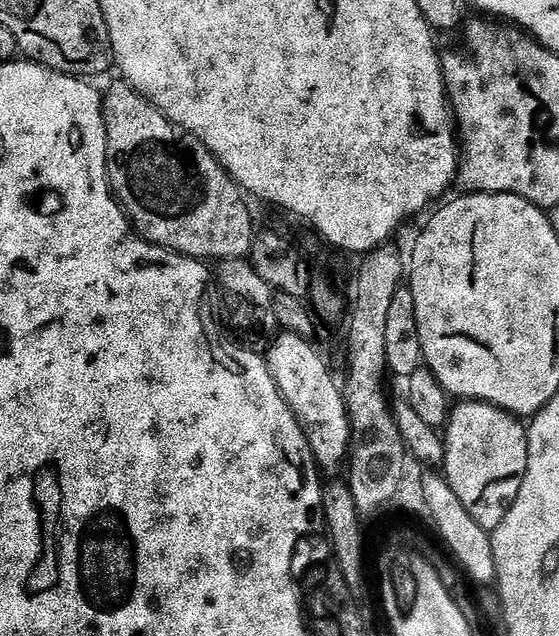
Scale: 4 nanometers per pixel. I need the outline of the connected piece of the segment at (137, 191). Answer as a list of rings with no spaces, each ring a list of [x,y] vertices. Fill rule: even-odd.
[[[184,138],[178,147],[158,147],[156,143],[146,149],[146,143],[138,143],[134,151],[126,153],[122,167],[122,195],[118,194],[118,185],[110,187],[111,194],[117,204],[125,212],[134,209],[134,213],[140,213],[140,221],[134,228],[135,234],[140,236],[146,231],[146,225],[152,225],[146,215],[164,219],[170,223],[176,223],[180,219],[188,219],[194,209],[208,211],[210,205],[209,192],[204,192],[204,179],[200,176],[200,163],[196,160],[196,155],[191,151],[189,140]]]

